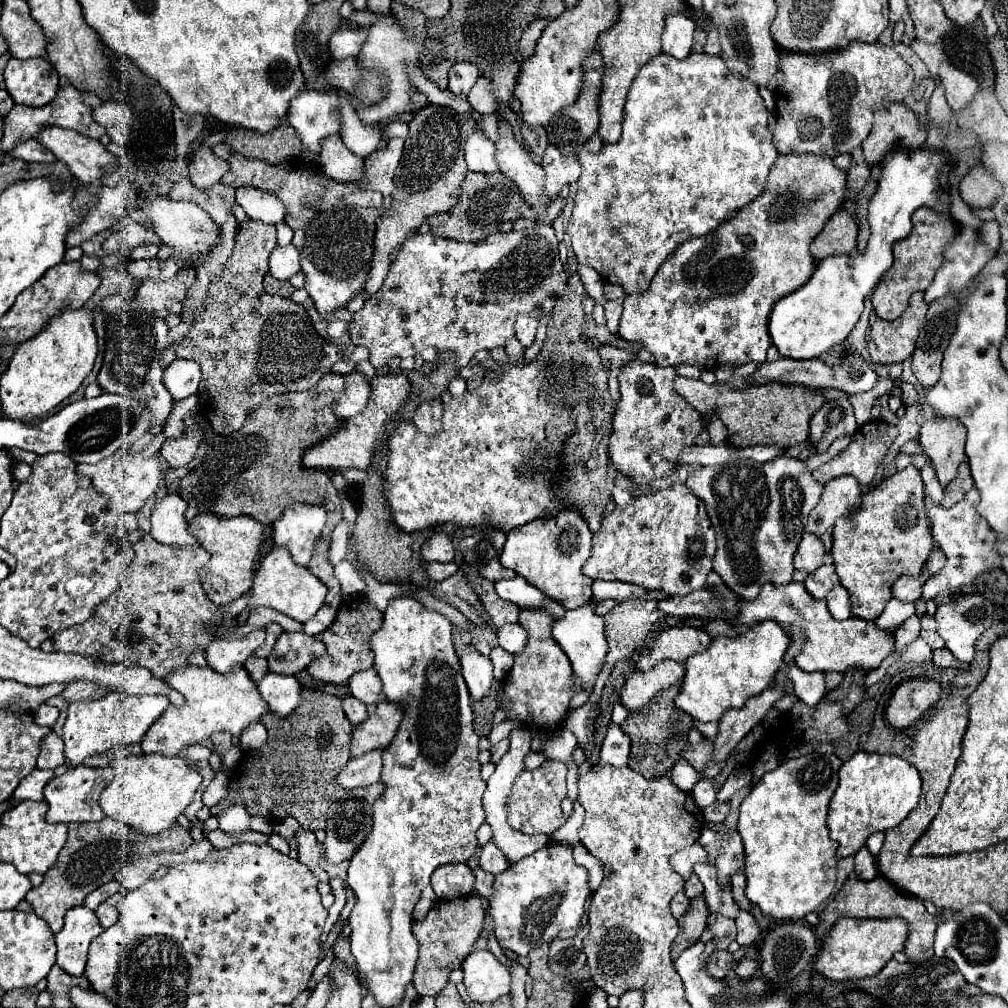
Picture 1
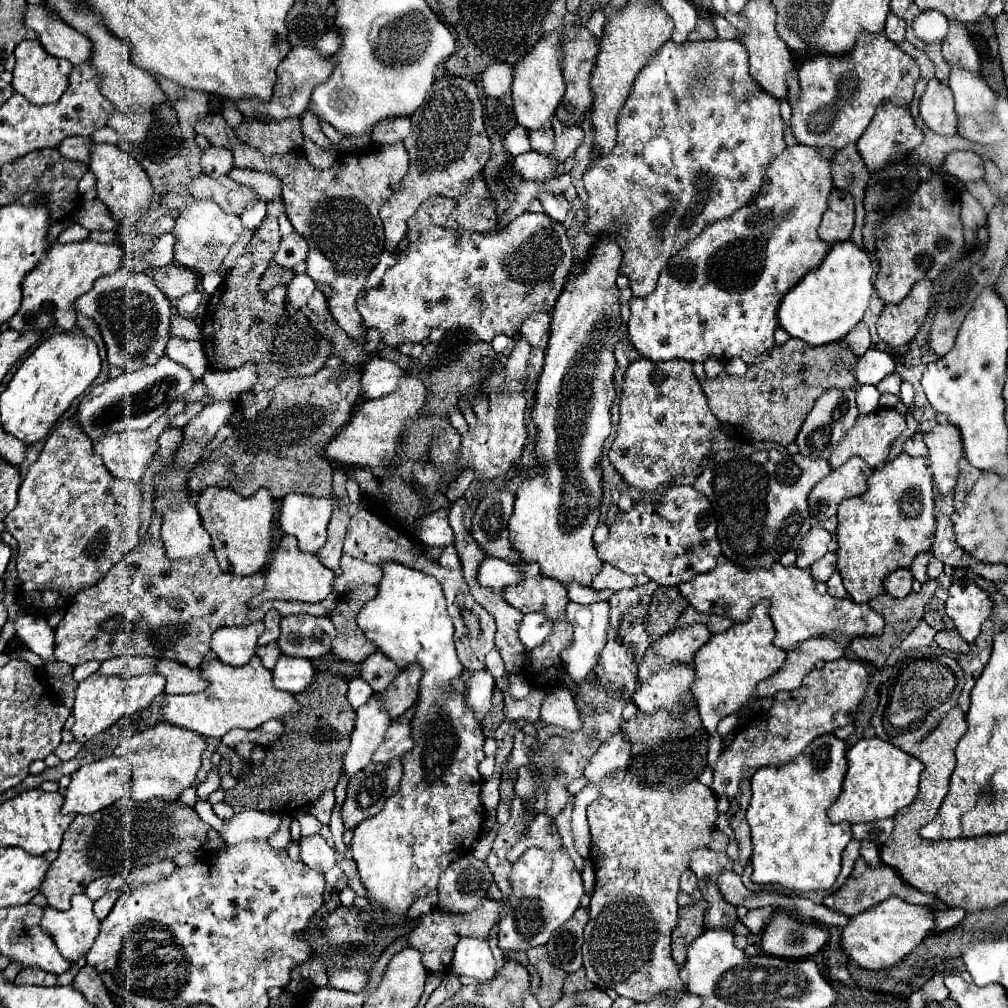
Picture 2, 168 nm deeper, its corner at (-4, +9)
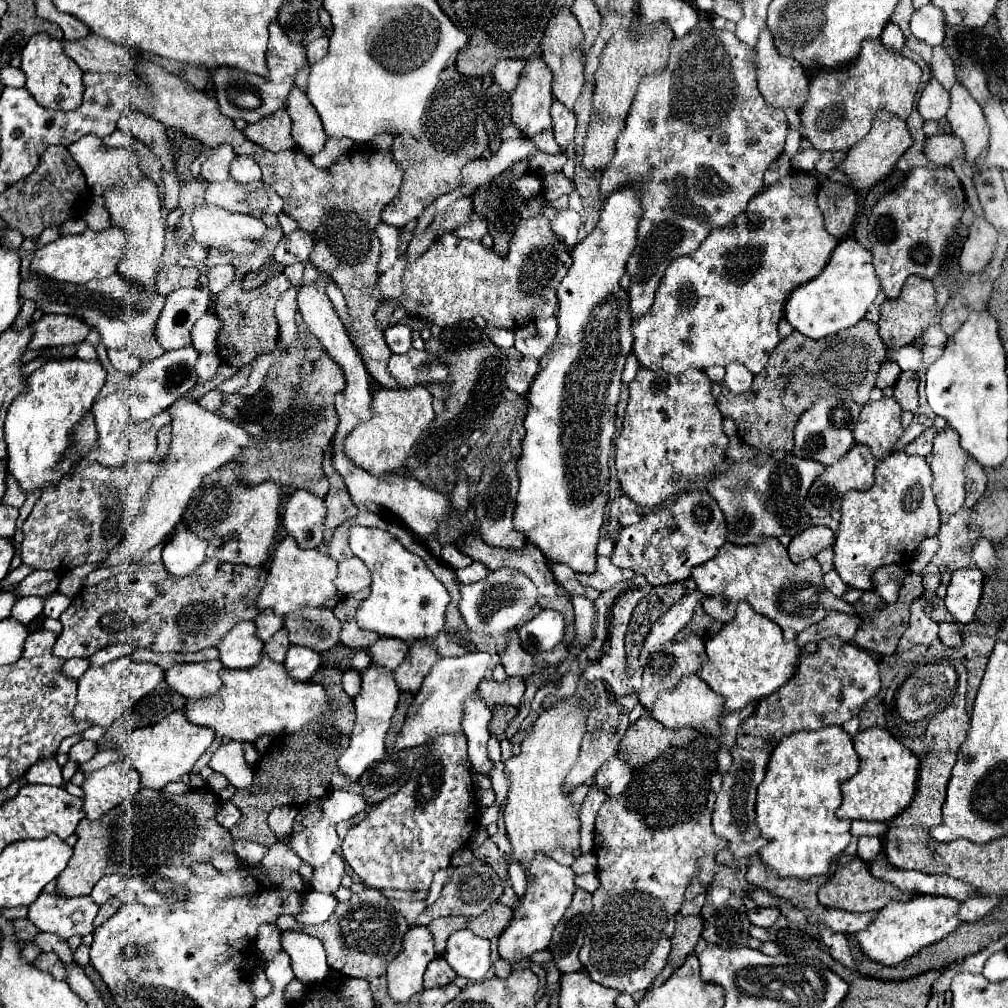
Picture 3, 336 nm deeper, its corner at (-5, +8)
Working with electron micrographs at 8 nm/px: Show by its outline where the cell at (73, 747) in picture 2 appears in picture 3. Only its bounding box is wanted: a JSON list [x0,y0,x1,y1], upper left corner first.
[68,739,98,763]

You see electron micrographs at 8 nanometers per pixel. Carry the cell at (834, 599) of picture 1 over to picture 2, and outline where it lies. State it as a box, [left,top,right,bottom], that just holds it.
[827,572,847,598]

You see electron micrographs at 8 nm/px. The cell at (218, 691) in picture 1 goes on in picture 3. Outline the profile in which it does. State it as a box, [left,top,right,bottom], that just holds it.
[186,655,328,743]

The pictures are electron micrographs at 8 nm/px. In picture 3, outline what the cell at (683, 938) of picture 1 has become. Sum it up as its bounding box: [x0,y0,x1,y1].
[648,915,702,989]

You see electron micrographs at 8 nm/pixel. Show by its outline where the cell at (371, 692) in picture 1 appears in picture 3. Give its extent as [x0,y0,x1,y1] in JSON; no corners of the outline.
[370,637,408,671]

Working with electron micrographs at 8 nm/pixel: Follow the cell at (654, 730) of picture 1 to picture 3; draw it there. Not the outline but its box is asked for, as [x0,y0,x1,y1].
[618,715,694,767]

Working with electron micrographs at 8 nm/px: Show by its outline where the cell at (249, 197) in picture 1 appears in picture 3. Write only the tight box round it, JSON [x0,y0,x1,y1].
[230,155,262,183]

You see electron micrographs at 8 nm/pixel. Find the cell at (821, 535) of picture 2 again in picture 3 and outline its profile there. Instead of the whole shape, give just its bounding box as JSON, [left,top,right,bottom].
[788,527,834,563]

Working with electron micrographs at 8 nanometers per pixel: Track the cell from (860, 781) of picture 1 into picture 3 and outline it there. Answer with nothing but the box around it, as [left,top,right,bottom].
[836,727,918,821]

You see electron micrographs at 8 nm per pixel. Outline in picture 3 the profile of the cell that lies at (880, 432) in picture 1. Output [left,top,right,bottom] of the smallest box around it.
[854,397,904,459]

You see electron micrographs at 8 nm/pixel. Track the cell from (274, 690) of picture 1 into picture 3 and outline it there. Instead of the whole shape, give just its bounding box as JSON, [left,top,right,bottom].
[284,645,322,681]

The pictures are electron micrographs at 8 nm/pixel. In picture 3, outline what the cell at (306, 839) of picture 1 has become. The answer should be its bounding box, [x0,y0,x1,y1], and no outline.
[312,855,344,893]

